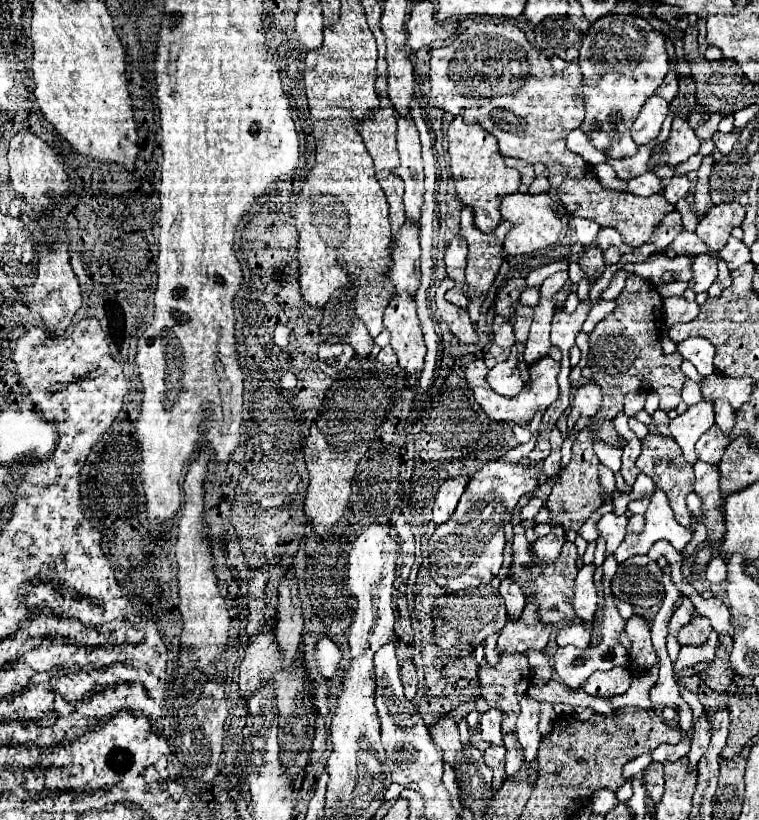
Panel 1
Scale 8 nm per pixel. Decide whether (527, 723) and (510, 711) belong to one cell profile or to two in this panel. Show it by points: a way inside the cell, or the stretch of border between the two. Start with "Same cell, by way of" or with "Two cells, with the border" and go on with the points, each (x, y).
Two cells, with the border (517, 734), (517, 719), (520, 713), (519, 703), (521, 702), (521, 699), (524, 696), (526, 696)

